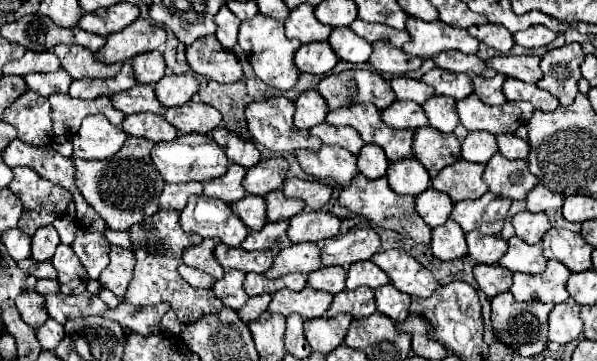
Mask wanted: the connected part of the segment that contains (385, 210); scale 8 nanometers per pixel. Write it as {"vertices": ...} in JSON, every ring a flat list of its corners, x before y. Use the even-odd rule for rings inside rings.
{"vertices":[[362,174,354,176,354,180,350,184,346,184,340,192,340,204,344,208,348,208,350,212,374,222,376,226,380,228,386,228,386,230,394,230,402,236,408,236,412,238,414,242,420,242,420,244,430,244,432,240,432,230,424,224,424,220,416,214,416,208,414,208,414,196,402,196,402,194,396,194,386,178,380,178,380,180,368,180,364,178]]}

